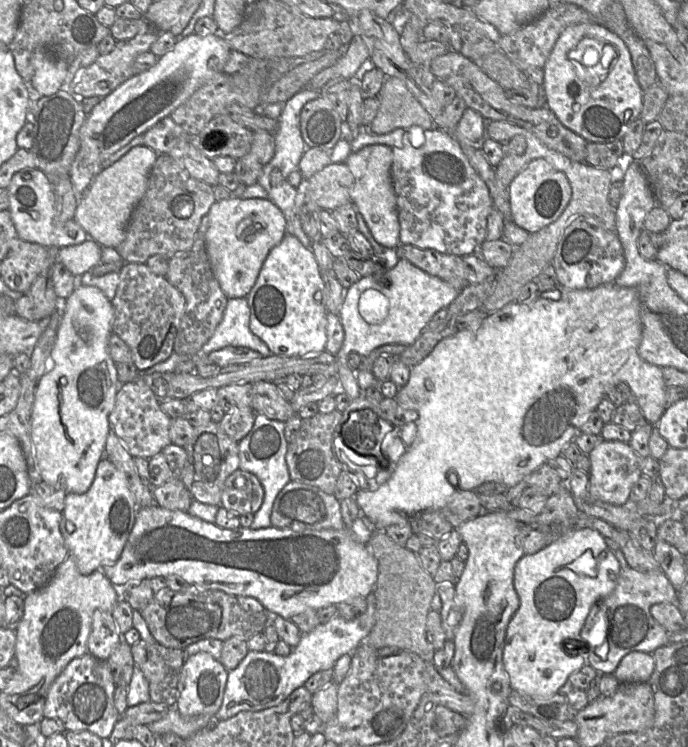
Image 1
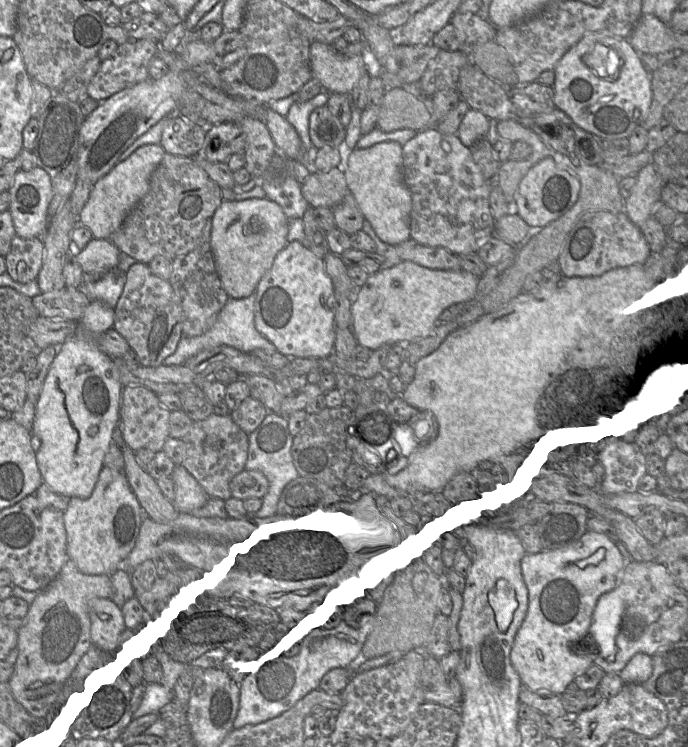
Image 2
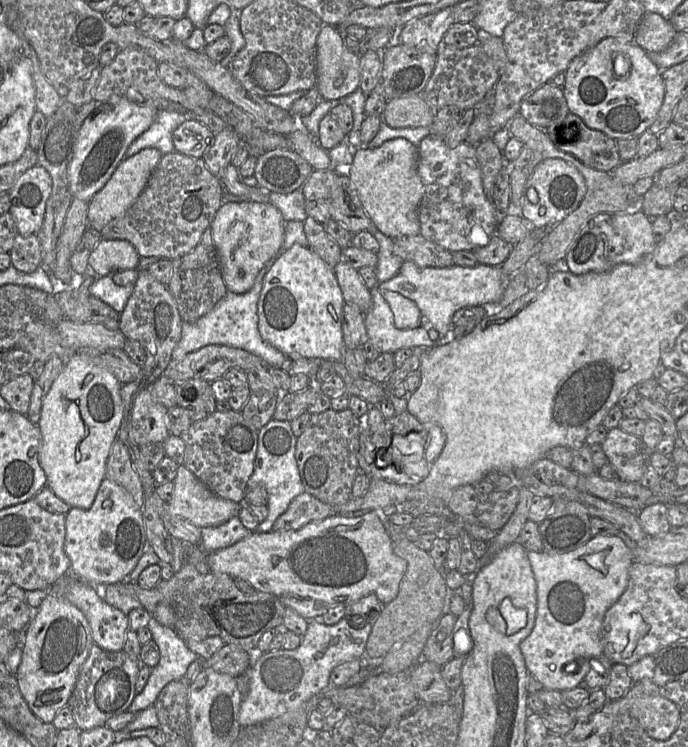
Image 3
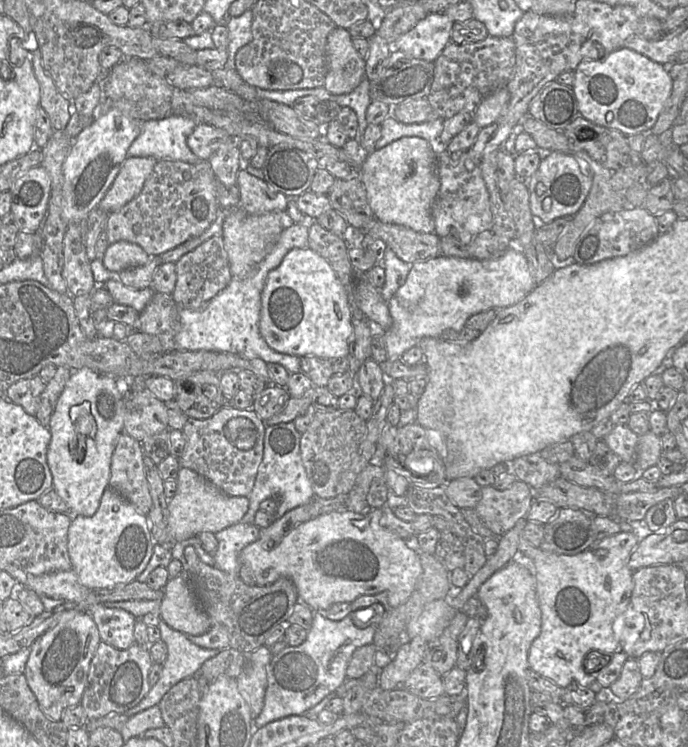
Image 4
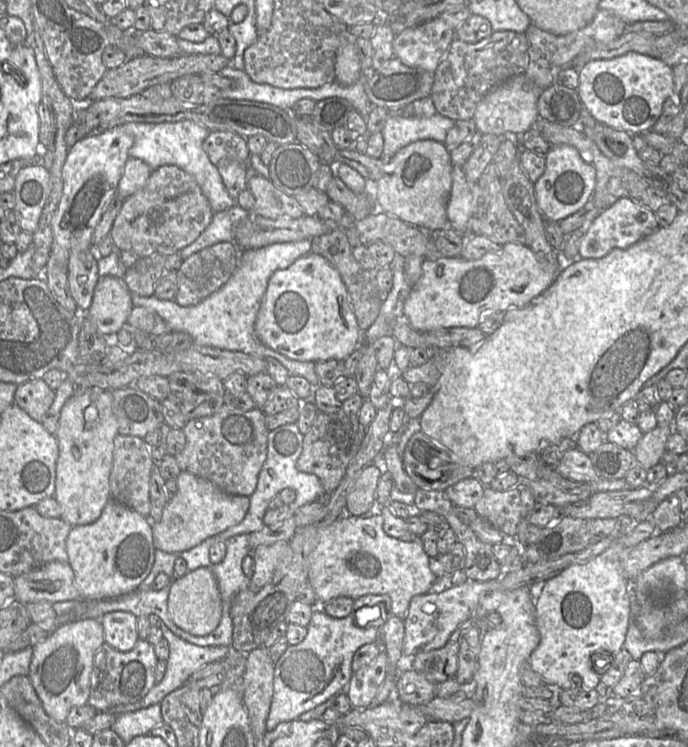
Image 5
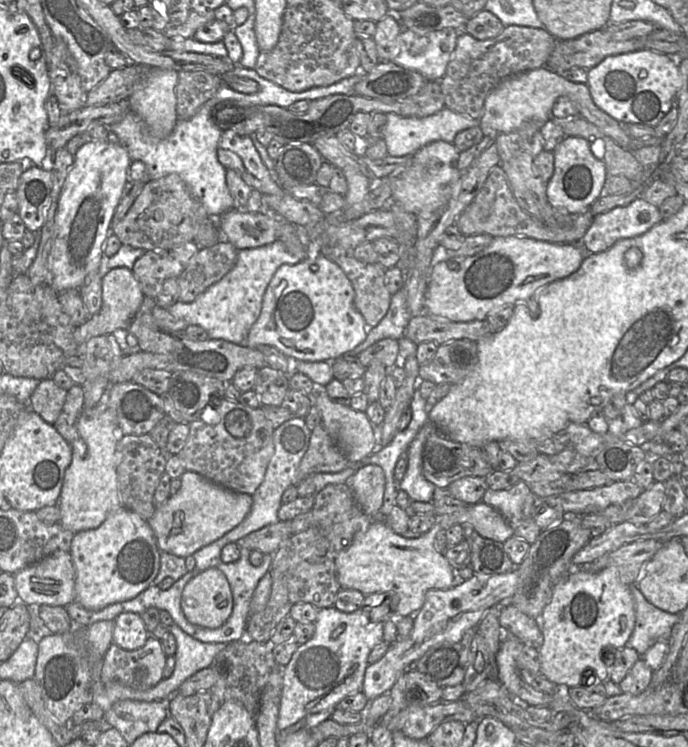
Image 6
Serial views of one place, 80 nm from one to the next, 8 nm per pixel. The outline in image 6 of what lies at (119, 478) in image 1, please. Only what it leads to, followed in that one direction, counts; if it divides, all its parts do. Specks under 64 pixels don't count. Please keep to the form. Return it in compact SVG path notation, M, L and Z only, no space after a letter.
M121 507L95 529L75 533L70 554L75 568L75 601L91 611L135 598L152 585L160 568L154 533L139 514Z

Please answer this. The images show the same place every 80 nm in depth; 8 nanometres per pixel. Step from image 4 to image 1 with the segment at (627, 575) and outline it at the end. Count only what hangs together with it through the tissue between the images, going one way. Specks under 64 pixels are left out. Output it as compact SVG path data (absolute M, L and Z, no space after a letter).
M589 526L572 530L516 563L513 584L520 603L507 626L503 647L503 665L512 690L550 697L572 673L587 665L586 654L575 651L576 641L593 605L616 587L620 570L603 536Z

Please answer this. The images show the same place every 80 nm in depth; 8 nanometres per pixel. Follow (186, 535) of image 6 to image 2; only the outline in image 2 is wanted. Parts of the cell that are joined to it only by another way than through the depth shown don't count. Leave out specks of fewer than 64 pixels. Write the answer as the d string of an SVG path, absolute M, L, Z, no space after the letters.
M175 466L172 480L175 490L173 505L179 513L191 514L208 501L207 495L183 466Z

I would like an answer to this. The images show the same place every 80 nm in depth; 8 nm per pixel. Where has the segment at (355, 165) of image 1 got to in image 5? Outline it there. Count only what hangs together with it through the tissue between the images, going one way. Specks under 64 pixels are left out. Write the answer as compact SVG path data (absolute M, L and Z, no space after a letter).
M434 140L412 142L388 160L386 174L380 180L371 182L376 206L427 232L450 228L446 210L452 186L452 168L450 152L444 143Z

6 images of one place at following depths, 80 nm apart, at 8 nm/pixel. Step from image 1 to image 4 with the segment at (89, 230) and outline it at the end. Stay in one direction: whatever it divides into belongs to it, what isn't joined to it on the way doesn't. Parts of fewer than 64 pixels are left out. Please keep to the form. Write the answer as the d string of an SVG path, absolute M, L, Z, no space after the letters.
M128 157L96 209L111 214L124 207L140 194L157 162L152 157Z

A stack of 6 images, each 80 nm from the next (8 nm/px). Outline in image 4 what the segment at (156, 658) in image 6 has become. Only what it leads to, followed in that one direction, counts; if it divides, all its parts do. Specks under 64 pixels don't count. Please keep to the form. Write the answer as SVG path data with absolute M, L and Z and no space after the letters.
M100 642L91 659L80 701L87 719L123 714L136 706L151 688L148 675L152 664L153 661L147 646L133 644L128 649L118 650Z

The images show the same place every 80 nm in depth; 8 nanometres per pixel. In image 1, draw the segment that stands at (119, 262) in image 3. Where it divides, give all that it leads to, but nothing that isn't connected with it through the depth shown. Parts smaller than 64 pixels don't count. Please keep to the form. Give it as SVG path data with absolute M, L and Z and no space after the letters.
M88 238L79 245L59 248L56 261L63 264L75 277L90 271L101 263L102 247Z

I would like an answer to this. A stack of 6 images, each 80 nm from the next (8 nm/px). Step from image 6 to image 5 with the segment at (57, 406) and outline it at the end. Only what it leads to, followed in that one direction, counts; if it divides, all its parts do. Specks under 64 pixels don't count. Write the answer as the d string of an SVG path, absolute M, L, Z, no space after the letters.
M34 379L17 386L14 402L31 418L41 422L55 398L55 390L51 389L43 379Z

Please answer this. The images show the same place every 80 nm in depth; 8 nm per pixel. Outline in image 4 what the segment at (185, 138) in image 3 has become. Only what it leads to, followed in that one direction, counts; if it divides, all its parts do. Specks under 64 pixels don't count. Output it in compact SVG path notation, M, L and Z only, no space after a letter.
M197 124L187 138L187 145L201 160L209 161L221 145L232 137L224 130L209 124Z

